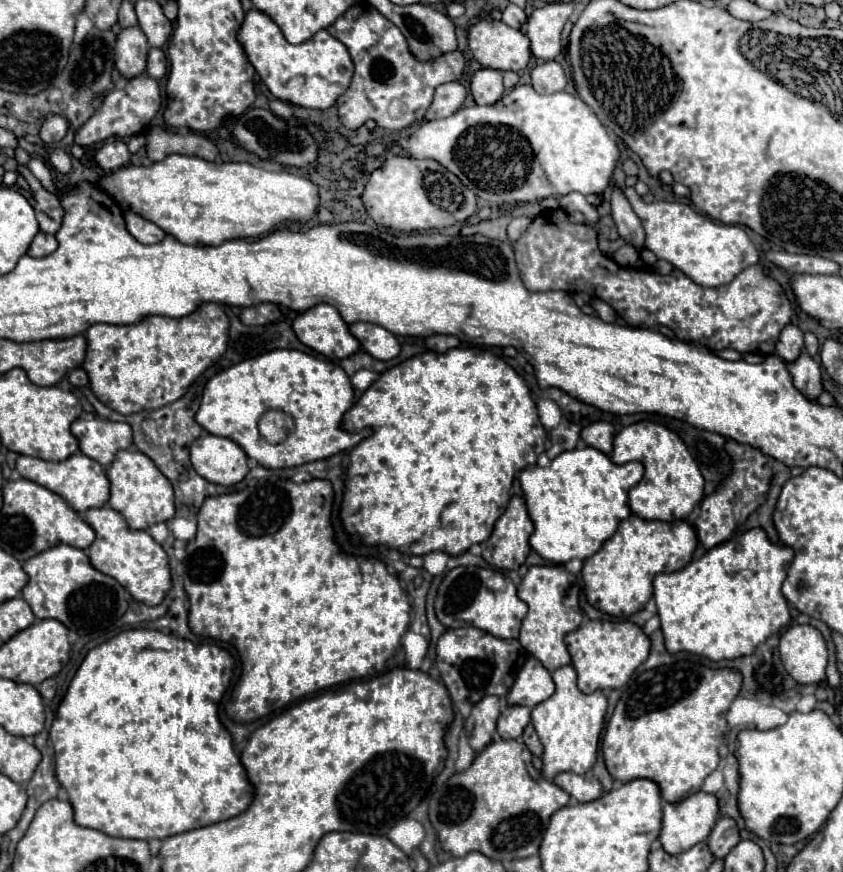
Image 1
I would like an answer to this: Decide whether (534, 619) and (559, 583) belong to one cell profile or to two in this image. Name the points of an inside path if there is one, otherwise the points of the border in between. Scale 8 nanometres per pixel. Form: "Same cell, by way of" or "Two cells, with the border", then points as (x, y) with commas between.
Same cell, by way of (548, 599)

